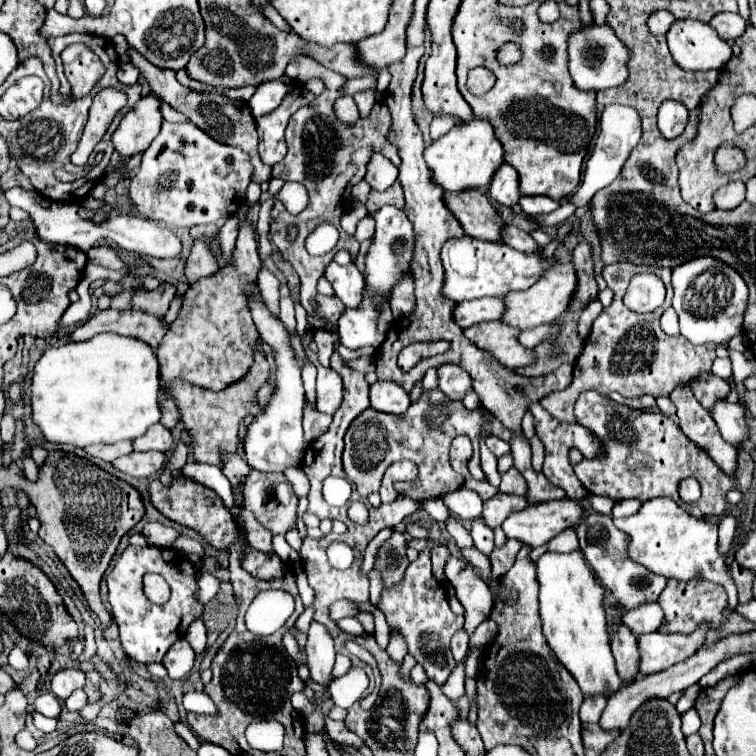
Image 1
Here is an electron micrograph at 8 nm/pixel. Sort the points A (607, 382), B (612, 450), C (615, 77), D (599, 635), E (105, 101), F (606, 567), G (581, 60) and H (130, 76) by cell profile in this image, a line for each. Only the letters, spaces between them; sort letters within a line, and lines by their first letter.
A
B
C G
D
E
F
H

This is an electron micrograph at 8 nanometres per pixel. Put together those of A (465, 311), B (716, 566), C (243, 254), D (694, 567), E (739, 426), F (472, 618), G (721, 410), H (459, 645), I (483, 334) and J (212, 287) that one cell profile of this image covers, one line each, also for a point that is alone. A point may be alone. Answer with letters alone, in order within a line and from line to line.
A
B D
C J
E G
F
H
I

